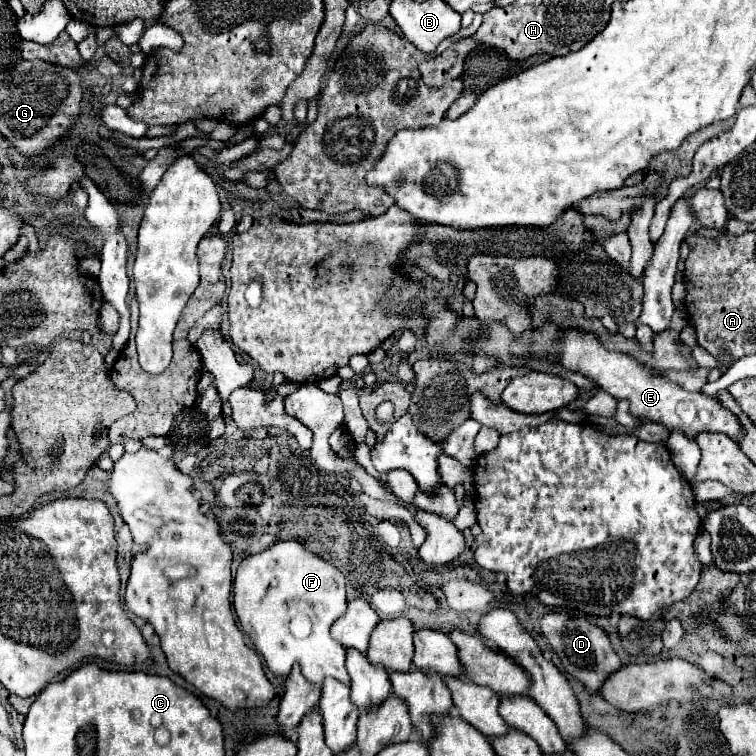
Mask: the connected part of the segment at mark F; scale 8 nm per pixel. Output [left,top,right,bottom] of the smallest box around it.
[232,540,350,686]

